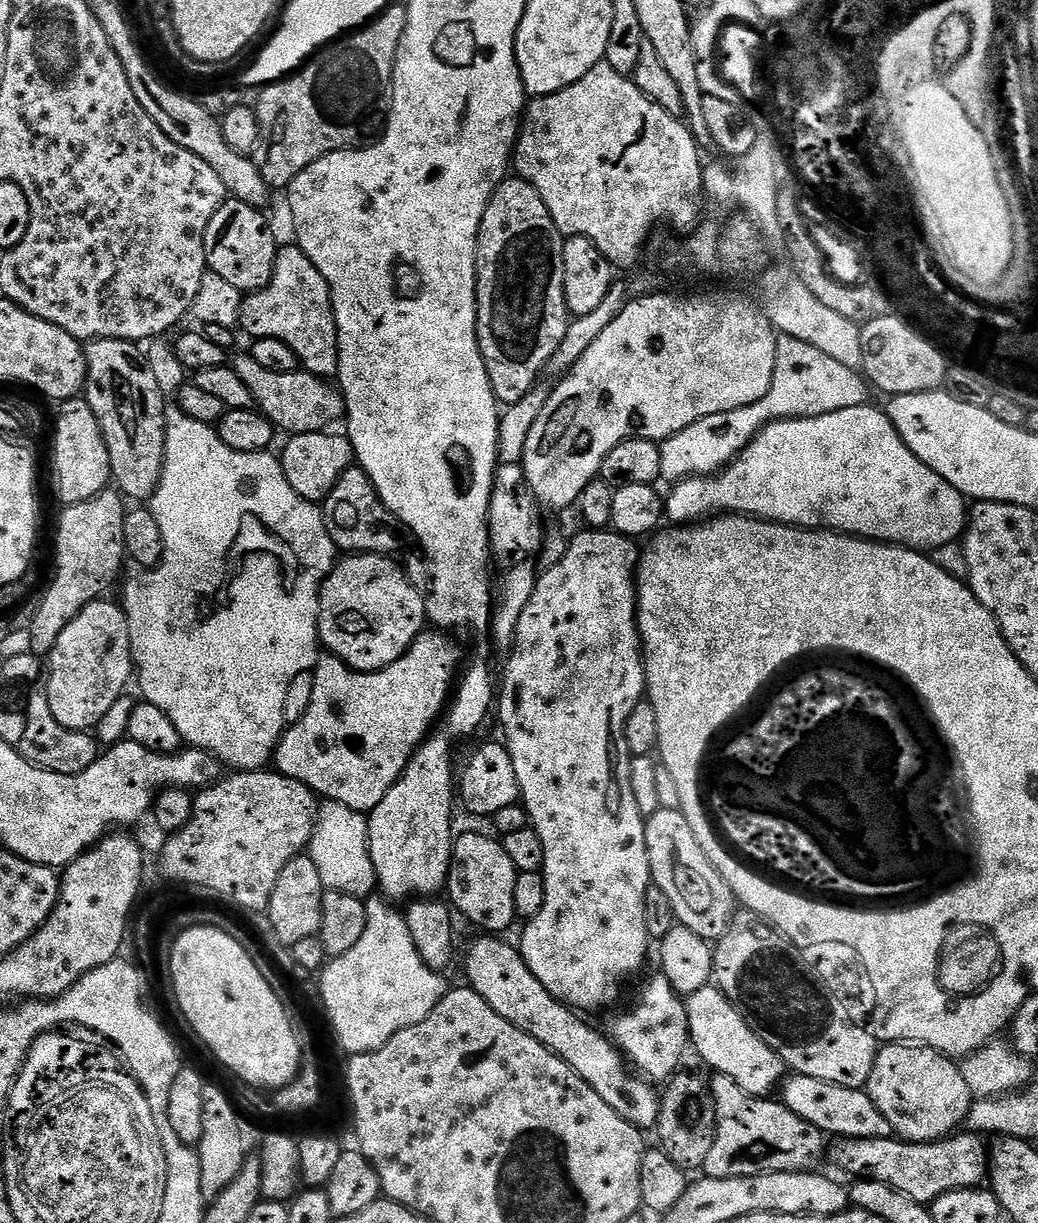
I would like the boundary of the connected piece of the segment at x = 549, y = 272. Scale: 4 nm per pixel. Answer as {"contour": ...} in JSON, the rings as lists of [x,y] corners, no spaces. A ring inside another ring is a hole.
{"contour":[[[505,178],[505,180],[497,186],[495,194],[492,195],[490,202],[486,206],[486,214],[482,214],[482,226],[478,230],[478,246],[476,247],[476,333],[478,334],[478,342],[480,343],[480,353],[486,362],[486,374],[490,374],[490,386],[494,390],[497,401],[499,401],[501,405],[507,406],[513,404],[522,398],[526,398],[526,394],[530,394],[530,390],[535,388],[538,381],[541,379],[540,371],[543,373],[545,369],[547,369],[549,362],[552,361],[554,354],[558,350],[558,346],[562,346],[562,338],[566,338],[566,330],[570,323],[570,313],[566,306],[566,290],[564,289],[564,263],[562,262],[564,241],[565,237],[561,236],[558,226],[554,226],[554,218],[550,218],[550,210],[546,210],[546,202],[542,202],[538,190],[534,190],[534,186],[530,186],[519,178]]]}

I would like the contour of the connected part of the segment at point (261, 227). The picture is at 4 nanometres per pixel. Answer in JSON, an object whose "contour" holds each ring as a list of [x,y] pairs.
{"contour":[[[229,198],[214,218],[210,218],[210,226],[206,226],[204,249],[209,269],[218,274],[224,284],[234,286],[241,294],[262,290],[274,274],[278,243],[264,214],[246,202]]]}

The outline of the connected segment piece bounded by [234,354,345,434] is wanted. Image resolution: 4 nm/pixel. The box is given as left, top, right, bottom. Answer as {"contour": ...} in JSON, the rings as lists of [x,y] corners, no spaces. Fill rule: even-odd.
{"contour":[[[244,354],[234,360],[238,378],[250,386],[250,394],[255,407],[263,412],[269,422],[281,433],[295,434],[297,432],[323,432],[333,427],[336,419],[345,415],[344,397],[335,387],[332,388],[327,379],[311,376],[306,371],[291,372],[290,374],[274,374],[258,362],[254,362],[251,354]]]}

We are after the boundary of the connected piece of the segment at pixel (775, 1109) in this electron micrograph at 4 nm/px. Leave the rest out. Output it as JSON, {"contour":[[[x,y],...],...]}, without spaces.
{"contour":[[[713,1075],[710,1083],[716,1107],[716,1141],[706,1157],[702,1169],[704,1176],[725,1180],[735,1176],[760,1176],[763,1172],[810,1172],[823,1156],[825,1159],[825,1133],[820,1132],[818,1126],[810,1126],[806,1118],[798,1118],[798,1114],[794,1114],[794,1110],[787,1108],[779,1099],[751,1096],[729,1076]]]}

